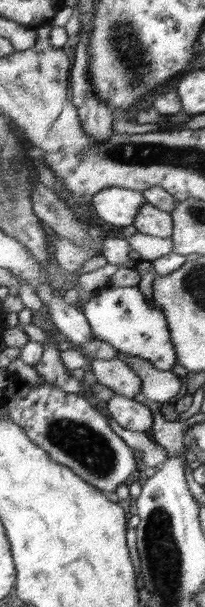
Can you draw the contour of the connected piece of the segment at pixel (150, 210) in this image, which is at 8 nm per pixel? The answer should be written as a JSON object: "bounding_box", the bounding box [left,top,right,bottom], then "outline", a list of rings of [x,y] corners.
{"bounding_box":[134,202,173,238],"outline":[[[148,202],[138,208],[134,218],[134,228],[142,234],[168,238],[173,233],[173,220],[169,212],[160,210]]]}

